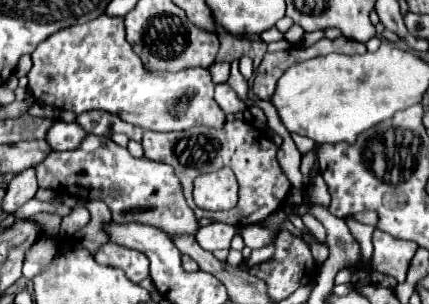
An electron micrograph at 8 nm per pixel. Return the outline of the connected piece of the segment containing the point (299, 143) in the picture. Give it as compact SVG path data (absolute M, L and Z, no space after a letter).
M296 133L291 134L292 139L294 140L294 143L296 144L298 150L301 154L305 155L309 151L313 150L316 146L315 142L305 136L300 136Z

